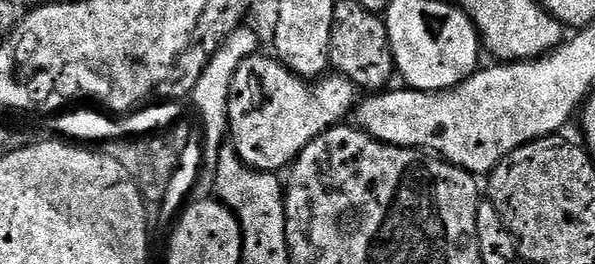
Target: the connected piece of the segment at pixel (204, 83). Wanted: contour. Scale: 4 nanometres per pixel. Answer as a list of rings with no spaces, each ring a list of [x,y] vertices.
[[[242,25],[241,28],[228,37],[219,52],[212,58],[210,64],[204,69],[203,76],[191,95],[191,102],[194,102],[198,112],[202,115],[203,130],[203,174],[195,188],[197,196],[201,198],[210,197],[216,191],[217,168],[219,152],[226,143],[229,131],[229,96],[230,86],[234,82],[235,72],[239,70],[239,64],[251,55],[258,53],[261,48],[260,35],[250,25]]]

